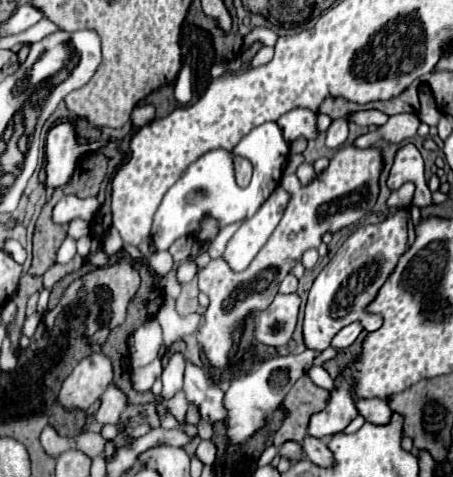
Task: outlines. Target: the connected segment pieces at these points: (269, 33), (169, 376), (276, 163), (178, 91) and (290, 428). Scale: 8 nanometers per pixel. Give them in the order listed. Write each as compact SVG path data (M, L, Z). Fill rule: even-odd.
M255 27L249 35L243 37L243 41L247 45L253 45L255 41L261 41L263 45L275 45L277 33L269 27Z
M181 353L169 357L167 367L163 369L161 381L163 381L163 399L171 399L183 385L183 371L185 371L185 359Z
M277 121L263 123L255 127L249 135L245 135L233 151L227 149L213 149L205 155L201 155L197 161L193 161L187 171L179 177L179 181L165 193L161 205L155 211L153 227L151 227L151 239L157 247L157 251L167 251L169 245L187 233L193 233L199 229L199 221L205 215L213 215L221 227L249 219L257 213L257 209L265 203L265 199L277 189L277 181L281 181L281 167L287 161L289 155L289 143L281 135L281 127L277 127ZM233 157L245 157L253 163L253 179L247 187L239 187L235 183L233 173Z
M185 65L179 71L177 79L175 79L175 99L181 105L189 103L189 99L191 99L191 73L189 73L189 65Z
M303 375L287 393L283 407L287 419L281 429L275 433L275 447L281 447L287 441L301 443L309 425L309 417L317 411L323 411L329 401L329 391L313 385L309 375Z

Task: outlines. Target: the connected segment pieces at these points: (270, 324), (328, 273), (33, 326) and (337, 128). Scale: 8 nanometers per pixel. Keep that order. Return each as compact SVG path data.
M277 293L275 301L259 315L259 325L255 329L255 339L271 347L291 347L293 351L293 331L297 325L301 299L297 293L283 295Z
M397 211L377 225L359 227L323 267L309 291L305 307L303 335L307 347L315 351L327 349L339 329L353 321L361 321L367 315L365 305L375 299L379 285L383 285L401 253L407 249L407 217L407 211Z
M37 312L27 317L22 327L22 333L27 337L31 338L34 335L41 320L42 315Z
M337 119L337 121L333 121L331 123L331 127L327 129L327 147L331 147L331 149L339 149L343 143L345 143L345 139L347 139L347 121L345 119Z

